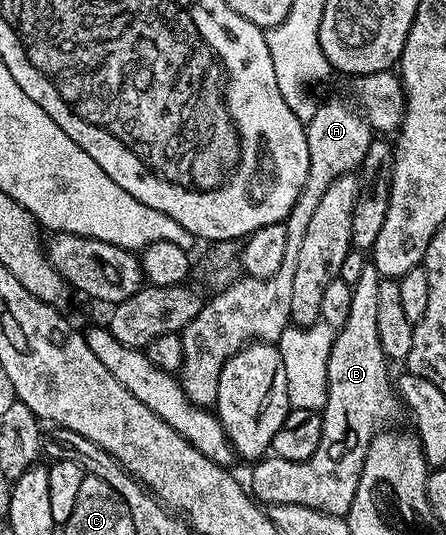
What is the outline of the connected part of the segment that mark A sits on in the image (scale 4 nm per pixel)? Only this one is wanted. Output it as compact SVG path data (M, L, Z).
M332 100L329 104L321 103L317 107L314 118L310 118L306 126L310 170L298 194L298 202L294 202L286 221L288 226L286 258L282 258L282 266L278 266L278 274L265 280L242 275L233 285L226 286L221 292L215 293L211 297L213 300L205 299L202 310L184 327L180 336L184 361L178 379L185 394L195 404L215 405L222 366L226 366L226 362L234 353L242 351L247 344L253 342L279 341L280 336L290 327L292 318L290 294L294 287L294 265L298 262L298 249L302 247L302 238L308 229L310 217L314 215L318 202L322 202L322 194L330 190L332 182L355 173L363 165L374 139L374 129L363 115L351 103L349 104L343 104L340 100Z

